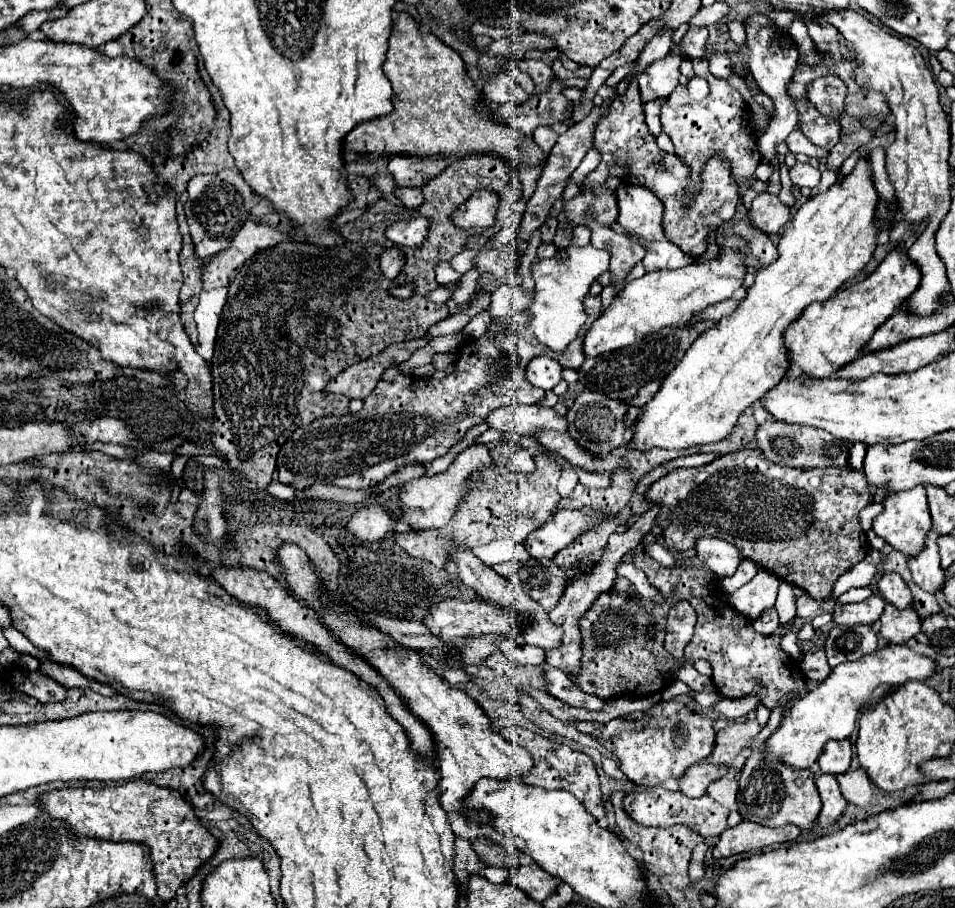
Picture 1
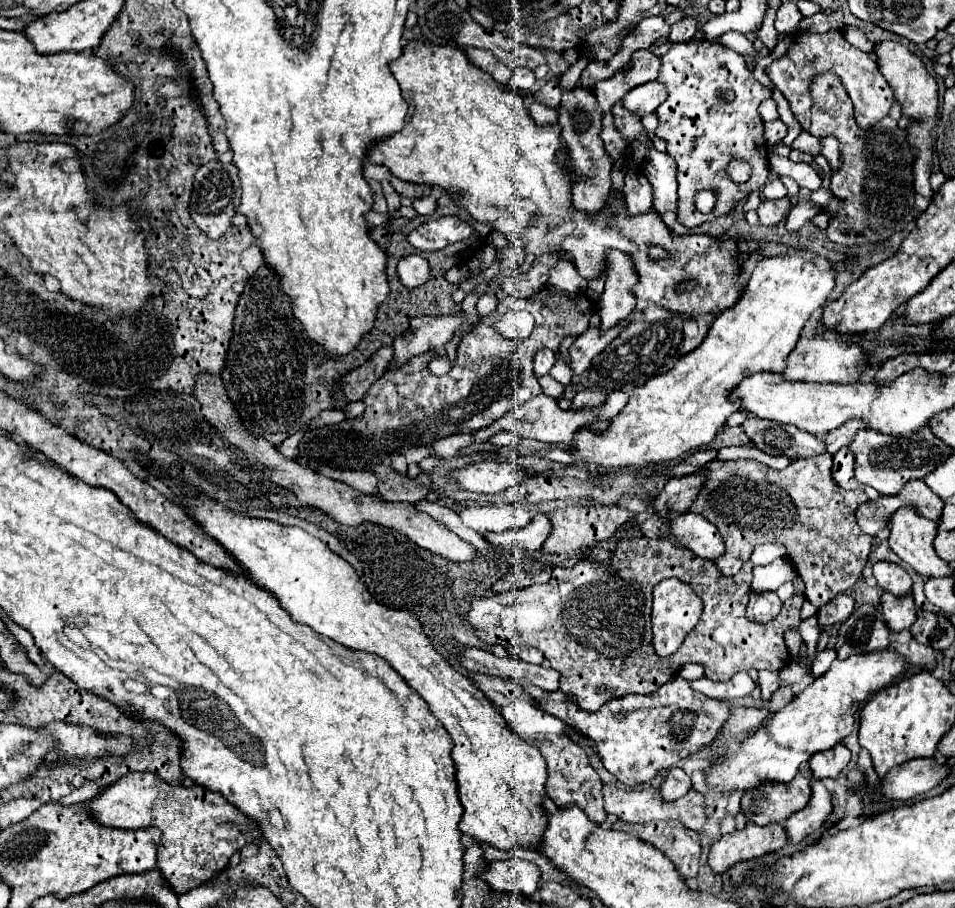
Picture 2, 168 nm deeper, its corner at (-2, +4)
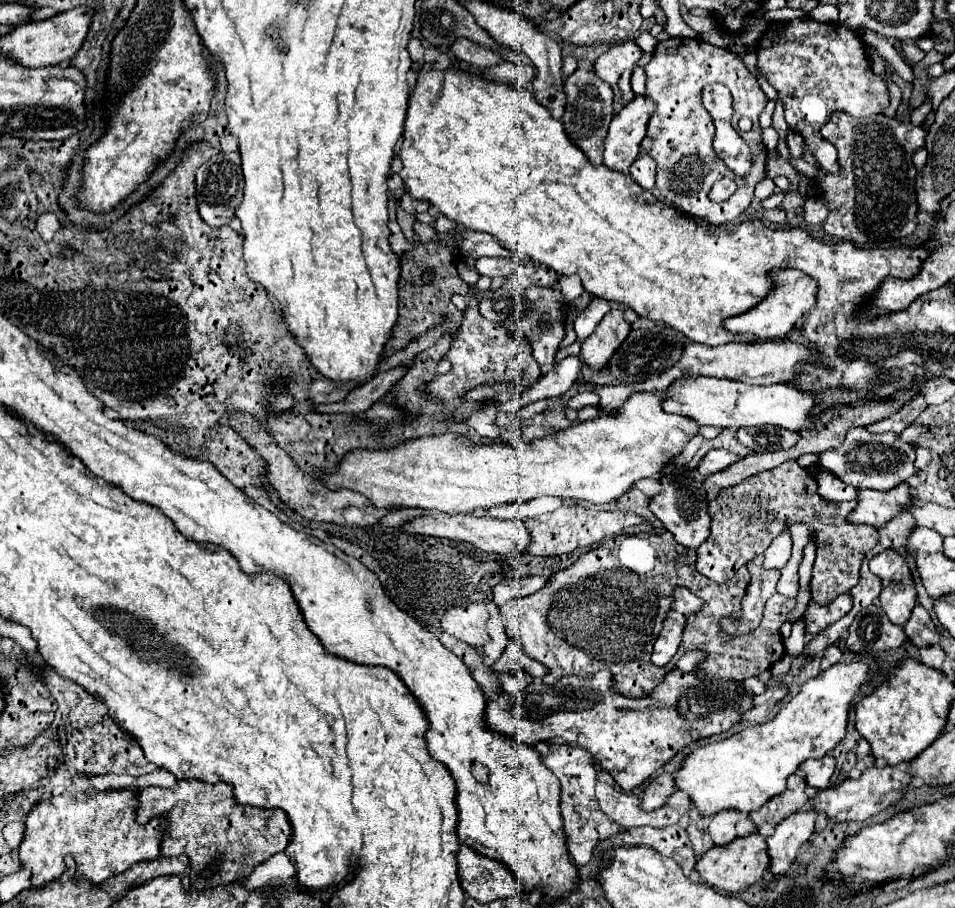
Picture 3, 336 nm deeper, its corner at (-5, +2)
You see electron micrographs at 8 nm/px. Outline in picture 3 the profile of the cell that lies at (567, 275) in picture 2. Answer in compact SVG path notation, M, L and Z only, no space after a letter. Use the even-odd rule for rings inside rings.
M559 276L559 288L561 288L565 300L575 300L585 292L579 276Z

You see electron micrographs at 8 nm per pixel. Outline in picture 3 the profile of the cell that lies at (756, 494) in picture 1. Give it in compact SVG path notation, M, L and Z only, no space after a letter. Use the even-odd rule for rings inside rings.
M787 460L773 470L759 472L745 478L741 484L723 488L717 494L717 500L709 504L711 534L696 551L696 569L703 576L723 584L731 580L741 566L763 554L783 530L803 522L813 530L817 544L811 580L813 602L825 606L837 596L847 594L859 582L859 568L865 554L877 544L877 530L863 524L849 524L847 516L857 506L855 502L833 504L823 500L817 490L815 476L807 468L801 468L797 460Z

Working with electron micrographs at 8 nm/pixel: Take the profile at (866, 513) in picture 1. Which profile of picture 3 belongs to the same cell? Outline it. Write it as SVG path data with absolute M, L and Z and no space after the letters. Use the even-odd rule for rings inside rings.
M819 470L817 472L817 484L819 484L819 492L825 494L827 500L857 500L857 488L845 484L843 480L839 480L833 472L829 470Z

